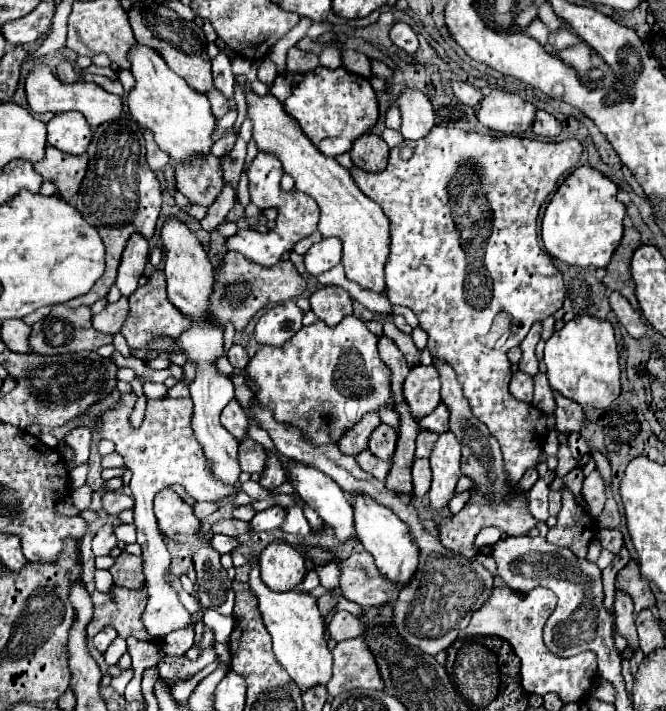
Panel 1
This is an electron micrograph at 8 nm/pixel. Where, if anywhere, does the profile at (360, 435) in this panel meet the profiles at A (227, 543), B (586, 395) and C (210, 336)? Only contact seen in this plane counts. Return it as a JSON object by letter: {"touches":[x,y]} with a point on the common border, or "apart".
{"A":"apart","B":"apart","C":"apart"}

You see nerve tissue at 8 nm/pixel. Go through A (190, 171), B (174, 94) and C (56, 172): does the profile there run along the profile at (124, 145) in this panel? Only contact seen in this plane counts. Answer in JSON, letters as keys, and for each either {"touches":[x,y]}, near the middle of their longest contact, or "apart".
{"A":"apart","B":{"touches":[135,120]},"C":{"touches":[84,176]}}

